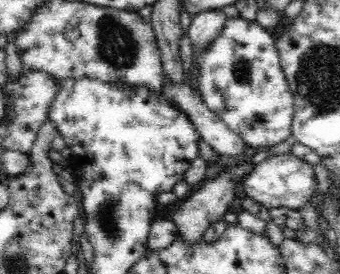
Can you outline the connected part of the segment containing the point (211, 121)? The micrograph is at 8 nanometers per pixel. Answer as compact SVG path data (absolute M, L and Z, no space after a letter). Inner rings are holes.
M164 83L163 97L173 100L179 107L185 109L191 122L195 124L196 131L203 138L203 142L209 144L221 156L237 157L243 155L247 145L237 133L216 115L210 111L200 96L195 96L195 91L189 85L172 85Z

